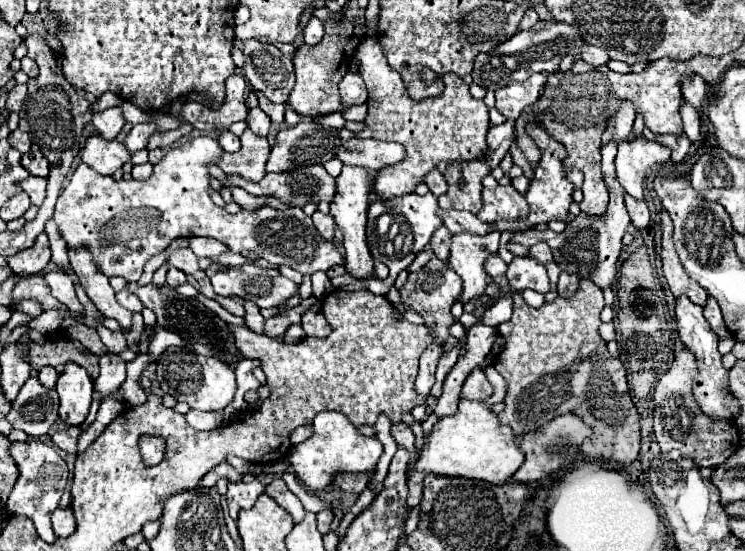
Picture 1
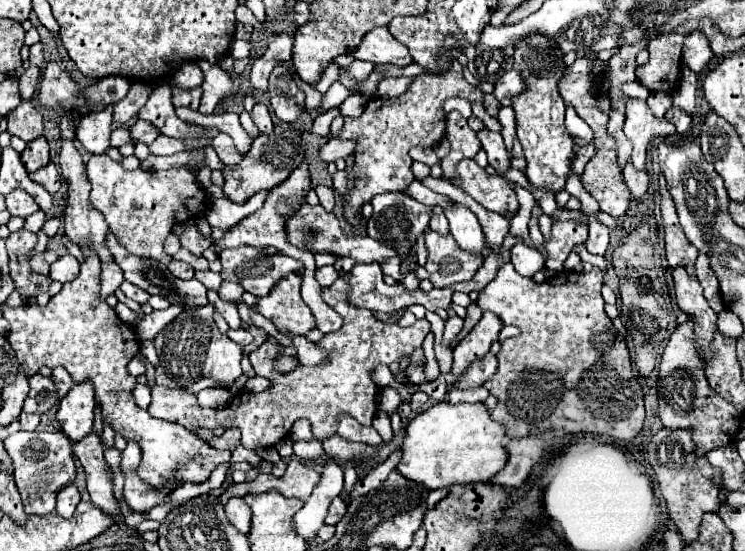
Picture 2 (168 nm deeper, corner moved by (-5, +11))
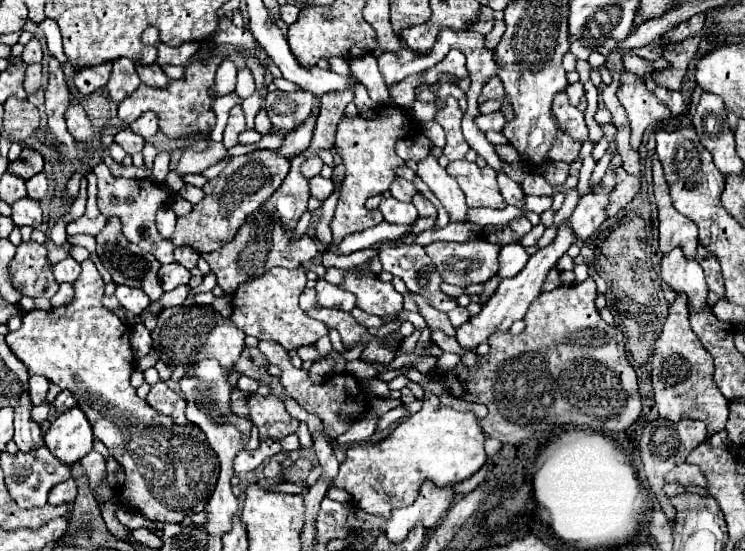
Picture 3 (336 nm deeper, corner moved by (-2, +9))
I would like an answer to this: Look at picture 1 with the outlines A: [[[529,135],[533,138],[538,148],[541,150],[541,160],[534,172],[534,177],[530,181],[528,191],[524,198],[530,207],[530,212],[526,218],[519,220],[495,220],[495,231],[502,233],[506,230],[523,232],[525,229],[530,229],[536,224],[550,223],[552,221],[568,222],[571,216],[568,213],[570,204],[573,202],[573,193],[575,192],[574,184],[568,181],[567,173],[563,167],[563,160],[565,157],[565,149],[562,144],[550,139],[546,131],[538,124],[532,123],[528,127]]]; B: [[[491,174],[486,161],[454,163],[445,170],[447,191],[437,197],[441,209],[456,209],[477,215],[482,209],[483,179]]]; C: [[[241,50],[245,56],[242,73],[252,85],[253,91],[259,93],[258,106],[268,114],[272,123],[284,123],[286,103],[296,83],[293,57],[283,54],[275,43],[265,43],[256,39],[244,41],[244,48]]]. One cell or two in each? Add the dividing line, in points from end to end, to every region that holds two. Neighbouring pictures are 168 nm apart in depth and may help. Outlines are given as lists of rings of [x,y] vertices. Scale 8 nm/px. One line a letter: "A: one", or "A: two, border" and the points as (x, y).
A: one
B: one
C: two, border (258, 92), (261, 91), (273, 102), (285, 103)

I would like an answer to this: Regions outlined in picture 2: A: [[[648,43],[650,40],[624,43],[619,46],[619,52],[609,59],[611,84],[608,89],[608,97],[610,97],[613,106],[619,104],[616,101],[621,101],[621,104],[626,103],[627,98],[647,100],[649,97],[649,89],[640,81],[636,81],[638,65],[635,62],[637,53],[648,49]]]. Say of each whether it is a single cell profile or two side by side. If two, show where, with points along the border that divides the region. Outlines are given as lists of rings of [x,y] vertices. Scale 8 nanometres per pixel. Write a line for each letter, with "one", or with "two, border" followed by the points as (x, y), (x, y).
A: two, border (635, 81), (626, 81), (620, 86), (620, 89), (628, 97)

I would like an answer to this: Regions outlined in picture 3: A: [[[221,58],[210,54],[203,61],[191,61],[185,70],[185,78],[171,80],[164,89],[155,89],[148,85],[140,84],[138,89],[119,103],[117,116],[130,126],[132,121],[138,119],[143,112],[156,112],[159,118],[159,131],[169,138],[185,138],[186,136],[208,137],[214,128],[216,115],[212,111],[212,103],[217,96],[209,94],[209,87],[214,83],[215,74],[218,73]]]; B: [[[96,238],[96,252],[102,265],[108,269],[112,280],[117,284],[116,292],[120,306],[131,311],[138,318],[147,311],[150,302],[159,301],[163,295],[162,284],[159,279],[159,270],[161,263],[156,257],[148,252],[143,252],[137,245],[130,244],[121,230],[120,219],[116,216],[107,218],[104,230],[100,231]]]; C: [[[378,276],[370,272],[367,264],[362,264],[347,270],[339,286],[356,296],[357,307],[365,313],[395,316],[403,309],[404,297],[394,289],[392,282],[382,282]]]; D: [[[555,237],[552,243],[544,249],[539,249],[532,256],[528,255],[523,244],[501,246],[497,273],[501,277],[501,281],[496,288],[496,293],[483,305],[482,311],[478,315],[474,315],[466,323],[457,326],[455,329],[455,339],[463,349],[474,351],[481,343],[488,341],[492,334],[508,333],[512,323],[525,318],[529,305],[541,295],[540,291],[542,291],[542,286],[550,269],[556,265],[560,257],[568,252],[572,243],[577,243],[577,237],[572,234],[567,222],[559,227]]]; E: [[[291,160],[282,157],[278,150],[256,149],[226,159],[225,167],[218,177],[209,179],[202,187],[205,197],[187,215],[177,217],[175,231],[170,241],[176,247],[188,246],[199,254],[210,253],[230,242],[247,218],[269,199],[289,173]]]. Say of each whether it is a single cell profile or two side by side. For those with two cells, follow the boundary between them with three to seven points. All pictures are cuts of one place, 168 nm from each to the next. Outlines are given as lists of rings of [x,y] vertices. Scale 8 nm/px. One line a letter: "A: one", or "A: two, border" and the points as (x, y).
A: one
B: two, border (117, 285), (136, 286), (151, 301)
C: one
D: two, border (531, 256), (515, 275), (501, 279)
E: one

